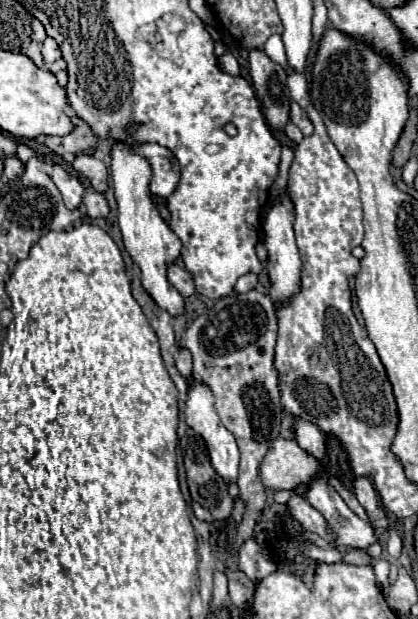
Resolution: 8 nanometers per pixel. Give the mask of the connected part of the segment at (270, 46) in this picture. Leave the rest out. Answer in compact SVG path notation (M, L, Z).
M273 34L267 42L265 42L265 48L263 48L265 52L267 52L267 56L271 58L271 60L275 60L277 64L281 64L283 68L285 68L285 72L289 74L289 68L285 66L285 48L283 48L283 42L281 42L281 36L279 34Z

